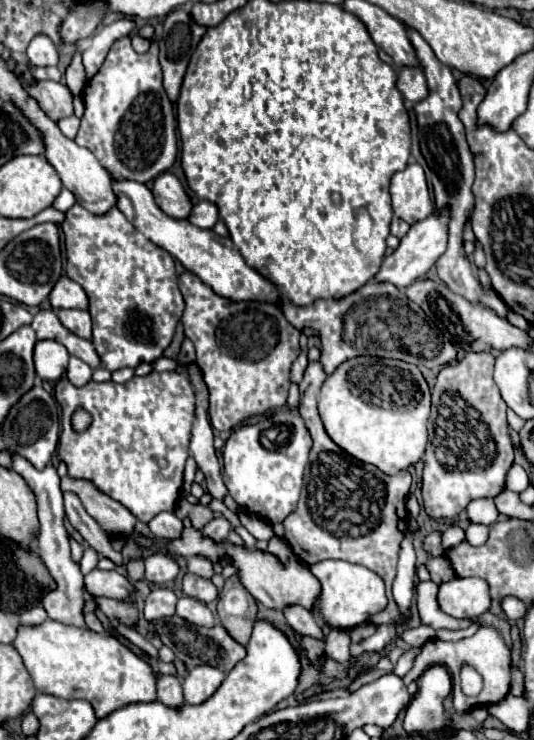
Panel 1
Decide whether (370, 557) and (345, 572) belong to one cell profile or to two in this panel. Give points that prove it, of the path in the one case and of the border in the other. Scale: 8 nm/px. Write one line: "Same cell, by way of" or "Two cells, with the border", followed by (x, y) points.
Two cells, with the border (310, 566), (327, 559), (343, 560), (349, 563), (364, 565), (367, 569), (377, 573), (385, 582), (387, 594)

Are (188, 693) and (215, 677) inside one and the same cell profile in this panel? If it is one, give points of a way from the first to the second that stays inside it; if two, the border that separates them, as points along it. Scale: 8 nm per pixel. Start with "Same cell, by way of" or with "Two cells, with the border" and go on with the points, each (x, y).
Same cell, by way of (200, 681)

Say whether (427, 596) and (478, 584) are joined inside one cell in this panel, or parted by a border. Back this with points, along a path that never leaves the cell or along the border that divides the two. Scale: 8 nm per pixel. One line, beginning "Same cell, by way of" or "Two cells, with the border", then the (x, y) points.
Two cells, with the border (438, 584), (437, 601), (441, 611), (452, 618), (460, 620), (469, 618), (474, 621)

